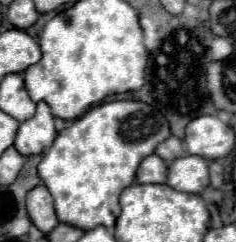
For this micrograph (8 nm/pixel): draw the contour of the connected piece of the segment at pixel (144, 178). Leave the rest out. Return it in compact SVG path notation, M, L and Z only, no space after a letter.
M150 154L138 168L138 174L136 174L136 182L138 184L162 184L166 182L166 172L168 172L168 164L156 156L156 154Z

